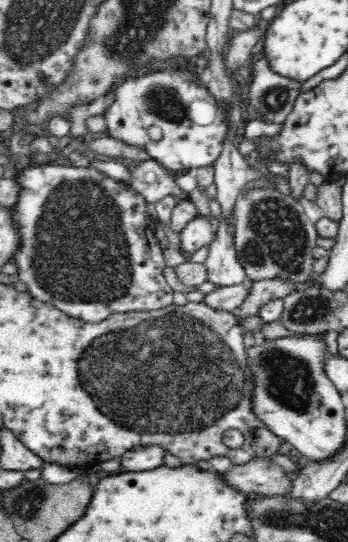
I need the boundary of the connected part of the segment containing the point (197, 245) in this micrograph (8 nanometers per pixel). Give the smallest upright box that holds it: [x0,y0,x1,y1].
[180,215,214,260]

